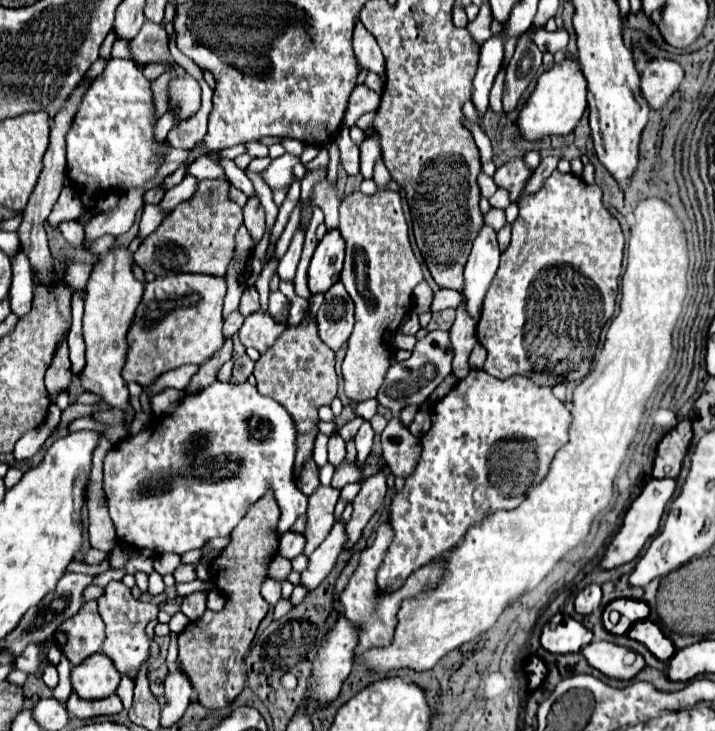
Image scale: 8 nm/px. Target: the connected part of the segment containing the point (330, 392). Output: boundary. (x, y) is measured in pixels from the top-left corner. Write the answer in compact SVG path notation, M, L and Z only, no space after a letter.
M307 316L299 326L291 326L281 334L281 338L265 352L253 370L257 378L257 390L263 396L273 398L279 402L293 418L297 428L297 454L295 454L295 466L293 472L299 474L303 470L303 464L313 454L313 444L319 434L319 408L325 404L331 404L331 400L337 396L337 374L335 374L335 352L329 350L323 340L317 334L317 326Z

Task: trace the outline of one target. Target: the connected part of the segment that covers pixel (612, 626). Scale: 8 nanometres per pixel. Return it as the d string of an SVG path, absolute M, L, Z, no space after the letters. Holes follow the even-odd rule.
M633 598L613 600L605 610L603 610L603 626L611 634L625 634L635 622L645 620L649 616L649 612L651 612L649 606L643 600L633 600ZM605 610L609 614L617 614L619 618L615 618L615 616L605 618Z

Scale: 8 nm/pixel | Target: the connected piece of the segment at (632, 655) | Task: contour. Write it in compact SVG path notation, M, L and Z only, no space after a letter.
M605 640L591 642L581 652L593 668L617 680L629 680L645 666L641 654L633 652L631 648L619 646L615 642L605 642Z

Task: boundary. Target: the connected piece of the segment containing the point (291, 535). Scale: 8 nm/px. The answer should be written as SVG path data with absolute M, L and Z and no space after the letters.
M287 530L287 532L281 536L281 550L279 550L281 556L293 560L293 558L299 556L303 550L305 550L305 536L303 536L303 534L293 532L293 530Z

